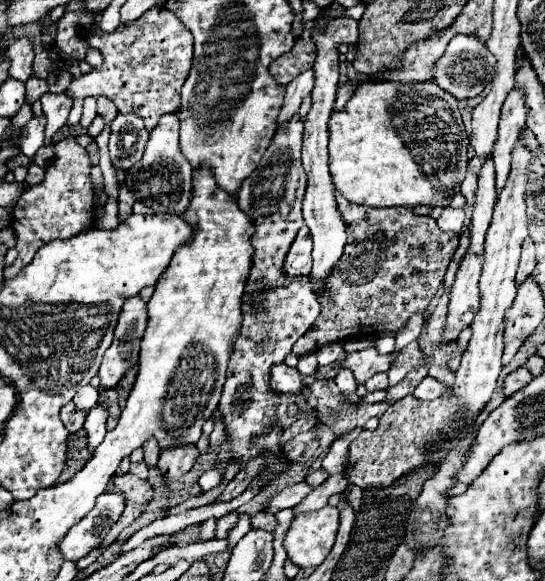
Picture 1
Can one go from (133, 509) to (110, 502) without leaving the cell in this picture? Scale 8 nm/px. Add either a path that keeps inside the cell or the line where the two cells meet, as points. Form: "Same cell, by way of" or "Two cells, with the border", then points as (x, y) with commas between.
Two cells, with the border (100, 547), (100, 543), (102, 543), (104, 537), (108, 536), (108, 531), (118, 522), (120, 515), (125, 509), (123, 494), (112, 490)

